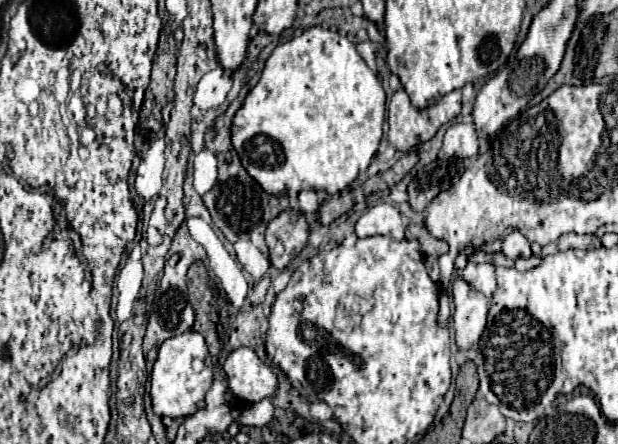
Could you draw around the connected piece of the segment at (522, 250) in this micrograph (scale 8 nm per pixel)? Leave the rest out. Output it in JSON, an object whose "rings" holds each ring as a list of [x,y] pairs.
{"rings":[[[512,231],[502,239],[502,253],[510,259],[518,259],[518,257],[530,257],[530,243],[528,239],[520,233],[520,231]]]}

